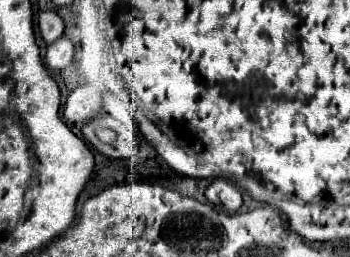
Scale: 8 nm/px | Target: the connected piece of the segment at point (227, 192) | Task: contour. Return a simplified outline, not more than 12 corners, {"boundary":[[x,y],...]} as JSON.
{"boundary":[[214,180],[206,200],[226,212],[242,206],[240,190],[232,182]]}

